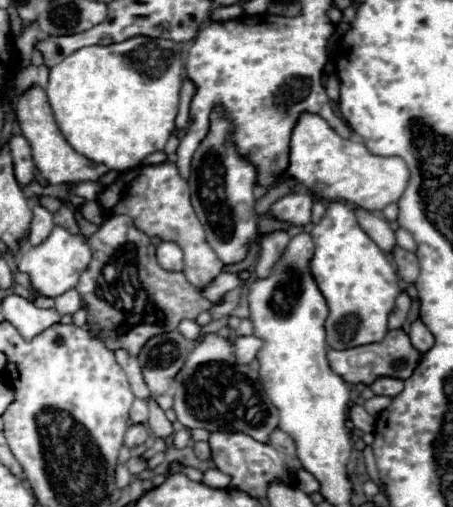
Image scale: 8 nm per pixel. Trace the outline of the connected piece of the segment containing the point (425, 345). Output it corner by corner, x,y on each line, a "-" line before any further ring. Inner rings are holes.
420,319
412,321
410,331
408,331
408,337
410,337
412,347
414,347
416,351
420,351
420,353
426,353
426,351
434,345
432,333
426,329
426,325
424,325

